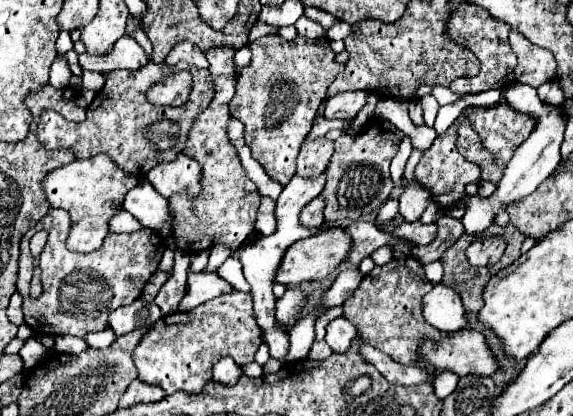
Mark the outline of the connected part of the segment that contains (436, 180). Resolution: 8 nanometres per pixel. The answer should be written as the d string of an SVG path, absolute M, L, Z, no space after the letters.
M458 118L448 132L444 132L442 136L438 136L432 144L430 150L426 150L414 170L416 174L416 180L426 184L430 190L432 190L432 200L436 204L440 204L442 208L462 200L462 196L466 194L464 192L464 186L468 182L480 182L480 168L478 166L472 166L466 158L462 158L462 154L456 150L456 130L458 130L458 124L462 122L462 118Z

